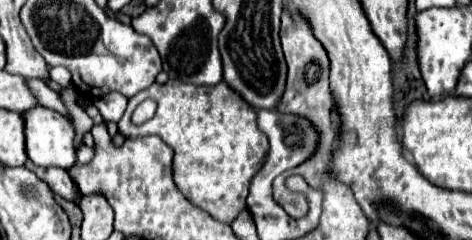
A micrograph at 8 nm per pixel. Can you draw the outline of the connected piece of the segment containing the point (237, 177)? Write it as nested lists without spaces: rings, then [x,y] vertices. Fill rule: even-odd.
[[[170,79],[168,83],[160,85],[154,83],[148,89],[140,91],[132,99],[128,99],[128,109],[124,117],[118,121],[118,131],[124,137],[146,137],[146,135],[158,135],[162,137],[172,149],[174,149],[174,181],[180,187],[180,191],[194,203],[212,213],[212,217],[232,223],[240,211],[246,209],[246,197],[250,189],[252,177],[260,171],[260,153],[268,153],[268,137],[258,129],[256,125],[256,109],[250,107],[232,87],[226,83],[218,83],[214,87],[196,87],[190,83],[182,83],[176,79]],[[144,99],[156,99],[158,111],[154,119],[150,119],[144,125],[134,125],[130,121],[132,111],[136,105]]]

